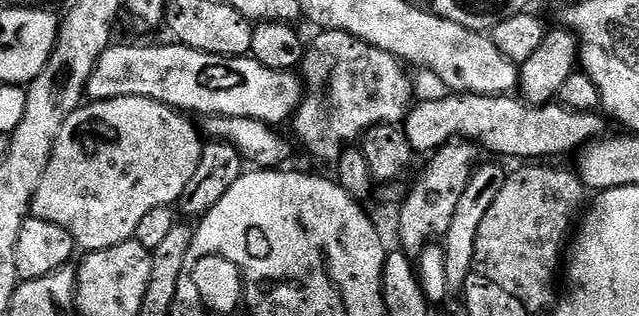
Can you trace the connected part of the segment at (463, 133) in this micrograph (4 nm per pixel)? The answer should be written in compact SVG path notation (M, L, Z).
M447 93L444 96L444 99L416 102L407 112L405 134L412 152L434 153L452 141L474 141L476 144L483 143L484 149L492 151L495 157L508 155L511 159L523 159L519 161L551 161L554 155L570 147L578 148L602 136L608 123L602 114L574 111L561 106L558 101L532 107L530 103L523 102L522 98L511 95Z

